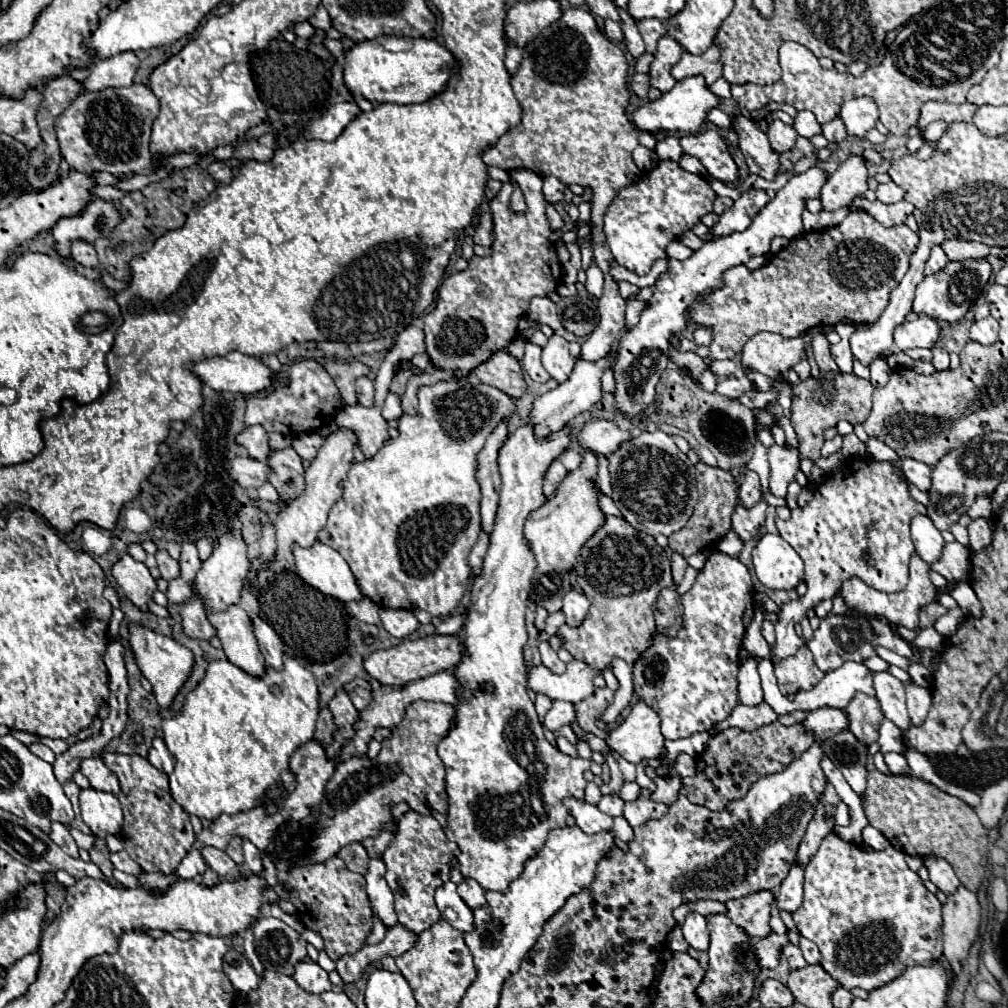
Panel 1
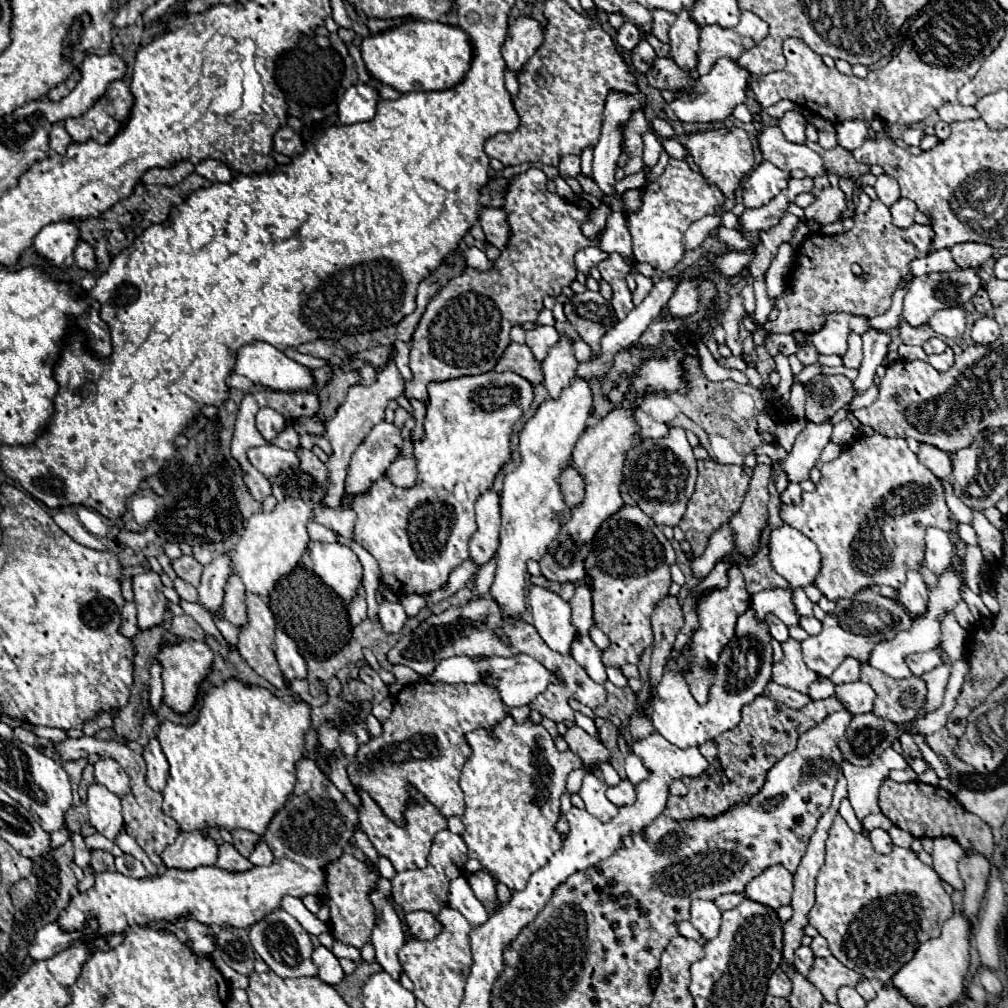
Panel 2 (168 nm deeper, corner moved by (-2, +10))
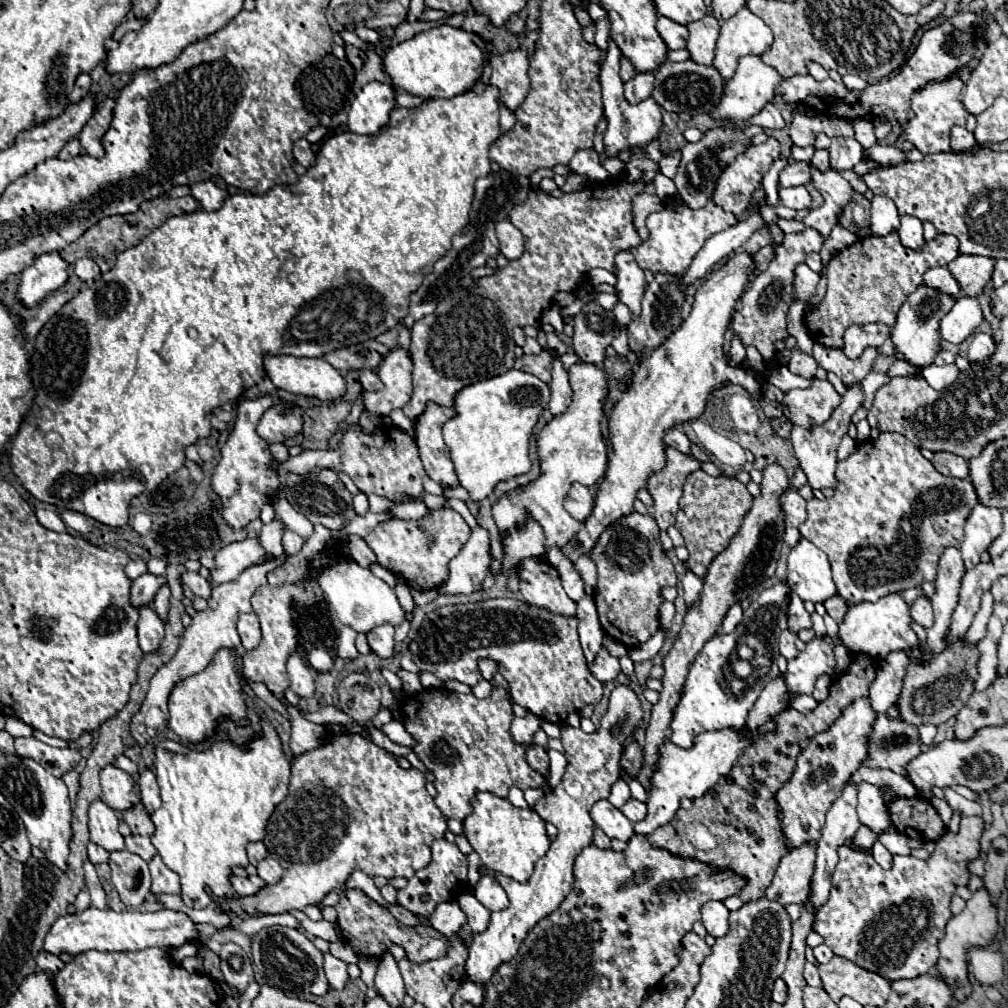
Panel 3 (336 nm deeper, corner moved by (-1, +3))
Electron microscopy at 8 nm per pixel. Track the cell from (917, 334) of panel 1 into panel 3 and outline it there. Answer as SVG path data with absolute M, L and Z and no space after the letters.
M960 297L952 311L940 321L940 337L950 343L962 343L980 323L984 315L974 297Z

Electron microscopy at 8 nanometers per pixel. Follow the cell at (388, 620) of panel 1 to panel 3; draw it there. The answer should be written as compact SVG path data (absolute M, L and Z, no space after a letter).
M384 623L384 625L378 625L372 631L368 631L368 645L380 657L390 657L394 653L394 645L396 645L394 627Z

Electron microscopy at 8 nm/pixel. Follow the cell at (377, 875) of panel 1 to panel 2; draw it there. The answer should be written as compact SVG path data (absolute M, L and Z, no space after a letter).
M385 878L377 880L377 890L371 894L371 902L375 904L377 910L377 922L373 926L373 946L377 952L377 962L379 966L399 980L401 976L401 964L397 958L399 948L405 944L405 934L401 930L401 922L393 910L393 906L387 902L387 896L391 894L391 882Z

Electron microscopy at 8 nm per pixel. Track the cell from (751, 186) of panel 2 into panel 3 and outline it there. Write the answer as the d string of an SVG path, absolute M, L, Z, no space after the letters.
M798 161L798 163L786 165L786 167L780 171L780 177L778 177L778 189L806 185L808 181L810 181L810 167L808 167L806 161Z

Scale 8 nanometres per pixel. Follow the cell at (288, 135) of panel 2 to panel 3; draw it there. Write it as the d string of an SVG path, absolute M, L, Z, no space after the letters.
M298 139L294 143L294 151L292 151L294 159L304 165L304 167L310 167L314 163L314 151L312 151L312 145L306 141L306 139Z

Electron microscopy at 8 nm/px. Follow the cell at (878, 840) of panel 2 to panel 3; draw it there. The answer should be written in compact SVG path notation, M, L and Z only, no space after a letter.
M880 841L874 843L874 847L870 849L870 853L872 853L872 857L876 859L876 863L878 863L882 869L890 869L890 867L892 867L892 853L890 853Z

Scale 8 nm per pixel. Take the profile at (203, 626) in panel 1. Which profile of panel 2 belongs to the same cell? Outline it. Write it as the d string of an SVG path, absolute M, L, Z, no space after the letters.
M223 552L209 566L205 566L197 592L199 592L199 604L211 614L215 612L215 608L221 608L225 594L223 588L231 574L233 574L233 566L229 552Z

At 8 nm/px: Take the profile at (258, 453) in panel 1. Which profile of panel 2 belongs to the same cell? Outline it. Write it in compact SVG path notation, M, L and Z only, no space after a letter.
M261 408L257 412L257 430L267 442L273 442L273 438L287 426L287 420L273 408Z

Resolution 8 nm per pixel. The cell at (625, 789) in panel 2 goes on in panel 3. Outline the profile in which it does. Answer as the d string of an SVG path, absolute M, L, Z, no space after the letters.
M628 799L620 811L630 819L630 821L642 821L646 817L646 805L638 799Z

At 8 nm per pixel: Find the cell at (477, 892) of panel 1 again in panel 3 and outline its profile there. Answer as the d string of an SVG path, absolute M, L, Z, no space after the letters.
M490 875L480 877L480 881L476 883L476 887L472 891L474 891L474 897L490 911L498 911L498 909L508 907L508 897L506 897L504 889Z

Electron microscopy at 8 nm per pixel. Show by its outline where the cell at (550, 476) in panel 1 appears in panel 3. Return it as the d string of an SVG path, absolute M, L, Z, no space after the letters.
M572 483L572 489L566 495L564 507L574 519L584 521L594 509L594 495L590 493L588 487L584 487L580 483Z

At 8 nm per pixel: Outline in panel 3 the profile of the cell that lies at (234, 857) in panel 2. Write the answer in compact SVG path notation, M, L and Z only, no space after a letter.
M232 875L232 877L230 877L230 883L232 883L232 889L234 889L238 895L252 895L252 893L256 893L260 887L264 887L264 881L262 881L258 875L248 875L248 877Z

